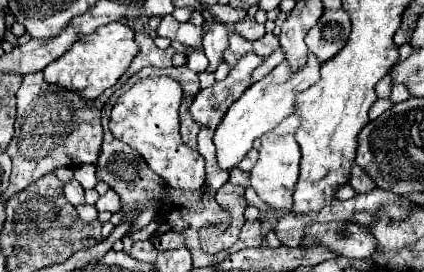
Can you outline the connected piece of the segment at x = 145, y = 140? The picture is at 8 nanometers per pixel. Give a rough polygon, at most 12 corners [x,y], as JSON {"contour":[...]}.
{"contour":[[139,79],[111,109],[111,133],[175,189],[205,183],[179,135],[181,85]]}

